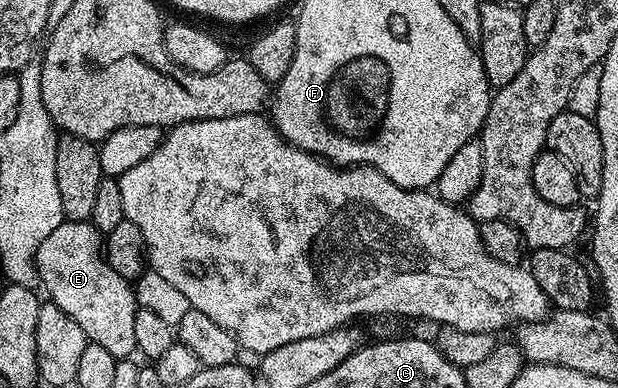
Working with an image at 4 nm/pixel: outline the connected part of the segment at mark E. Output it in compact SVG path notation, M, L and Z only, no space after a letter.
M64 221L57 225L57 229L53 229L45 241L41 241L35 254L35 265L39 268L42 290L47 290L46 298L69 313L77 325L81 325L88 341L102 345L107 352L113 353L116 361L130 359L136 354L133 334L133 317L137 310L135 292L128 280L113 273L105 254L104 236L90 221Z

